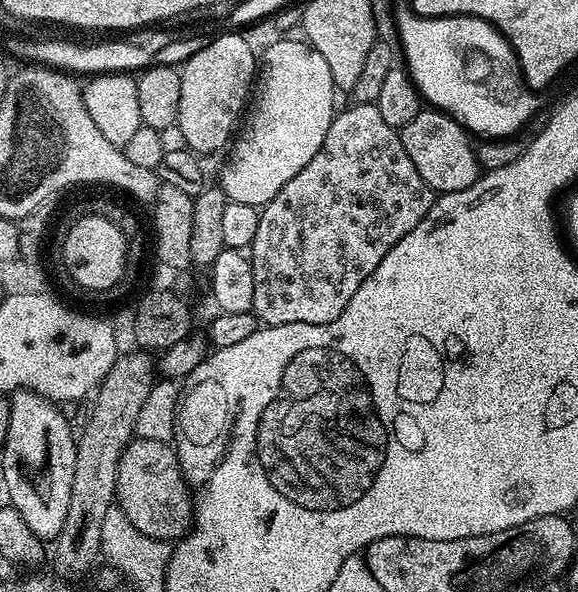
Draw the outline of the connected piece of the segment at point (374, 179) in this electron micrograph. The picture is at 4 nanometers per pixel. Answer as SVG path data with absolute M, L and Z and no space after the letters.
M353 102L349 106L345 111L340 109L333 114L330 129L326 129L326 141L322 141L322 149L318 149L318 153L314 153L310 161L306 161L304 168L294 177L290 177L290 181L286 181L282 189L278 189L278 193L270 202L259 208L260 220L250 248L250 258L254 273L252 311L261 324L277 327L295 323L322 325L334 321L334 317L338 317L342 309L346 309L350 297L358 293L358 285L362 285L362 281L366 281L366 277L370 277L370 273L378 269L378 261L382 261L382 257L386 257L386 253L390 253L390 249L394 249L394 245L398 245L398 241L402 241L402 237L406 237L406 233L410 233L414 225L418 225L418 221L426 217L426 213L430 213L434 198L433 189L430 185L426 185L426 181L422 181L422 173L414 169L414 161L410 161L410 156L406 154L406 145L402 145L399 130L386 125L386 120L383 119L382 113L378 113L375 102Z

